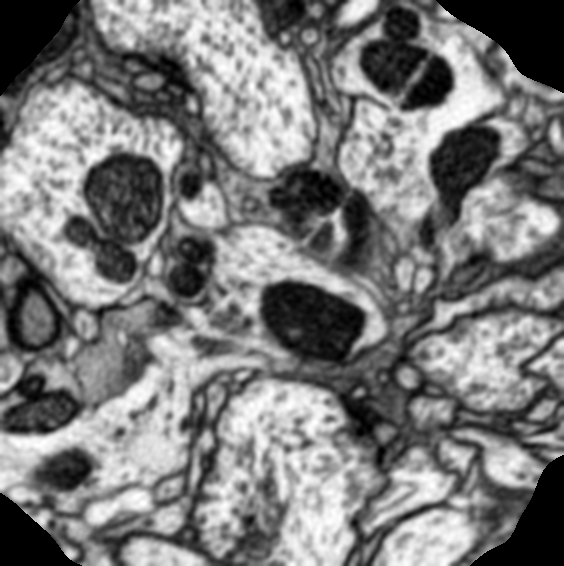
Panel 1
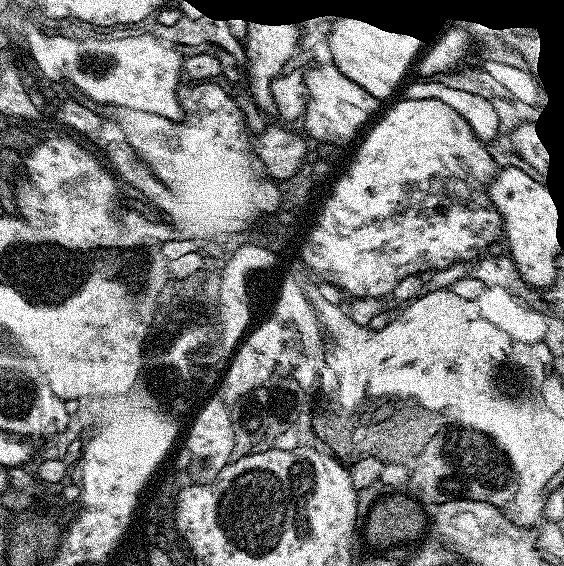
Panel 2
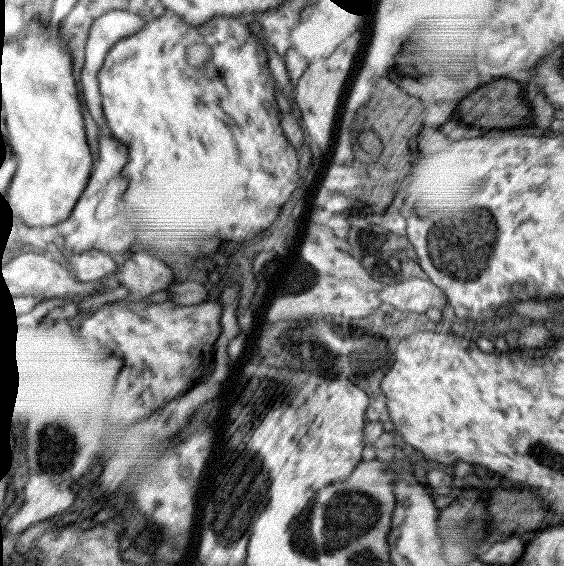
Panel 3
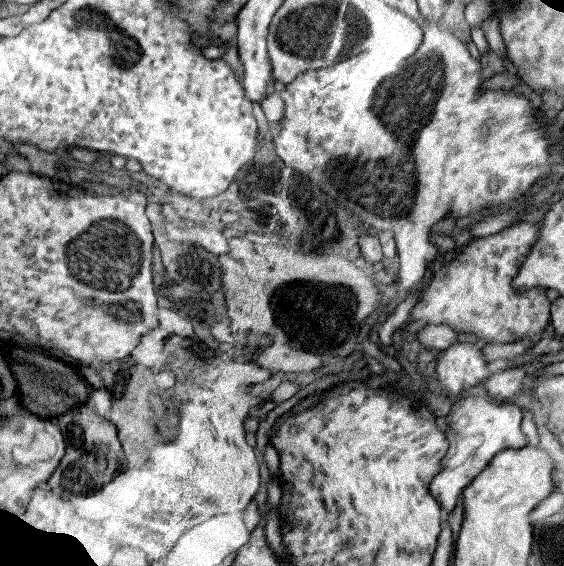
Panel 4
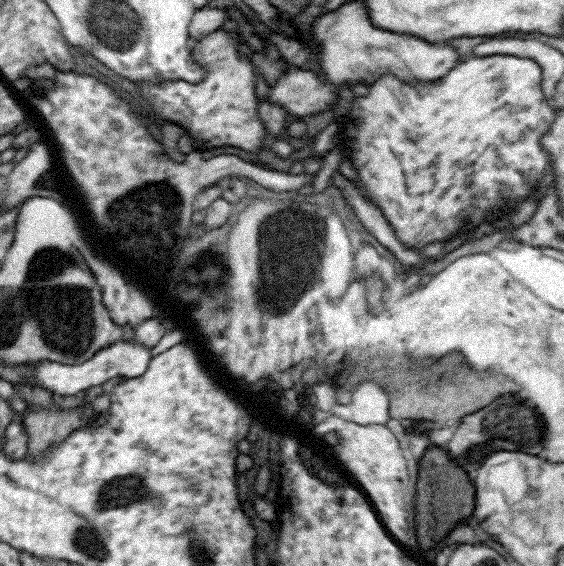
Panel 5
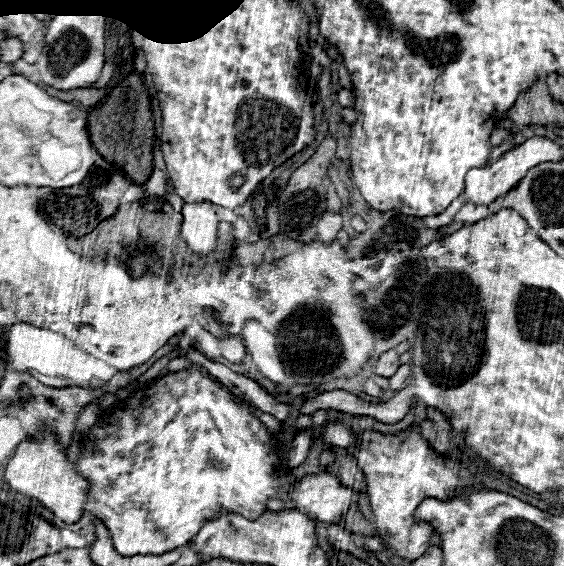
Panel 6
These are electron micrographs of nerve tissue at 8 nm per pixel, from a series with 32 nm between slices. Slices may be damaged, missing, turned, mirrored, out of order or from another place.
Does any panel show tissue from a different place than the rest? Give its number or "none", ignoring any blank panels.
none

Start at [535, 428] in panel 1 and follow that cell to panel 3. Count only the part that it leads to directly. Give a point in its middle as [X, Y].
[62, 312]

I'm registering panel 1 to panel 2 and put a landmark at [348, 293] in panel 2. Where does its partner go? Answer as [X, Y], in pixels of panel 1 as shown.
[234, 392]

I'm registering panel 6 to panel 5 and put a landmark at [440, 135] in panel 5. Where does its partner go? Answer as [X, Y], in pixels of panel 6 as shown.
[192, 471]

